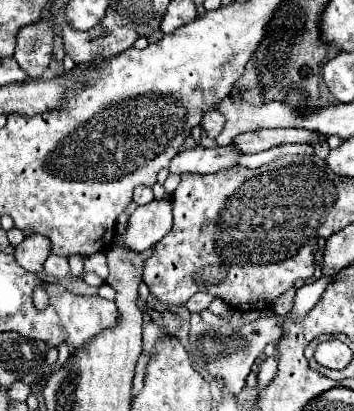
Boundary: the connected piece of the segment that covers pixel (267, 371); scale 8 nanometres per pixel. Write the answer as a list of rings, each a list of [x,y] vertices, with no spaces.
[[[277,355],[275,357],[267,357],[263,363],[261,363],[261,369],[259,369],[259,379],[257,379],[257,395],[263,391],[263,385],[267,383],[267,379],[273,379],[277,373]]]

